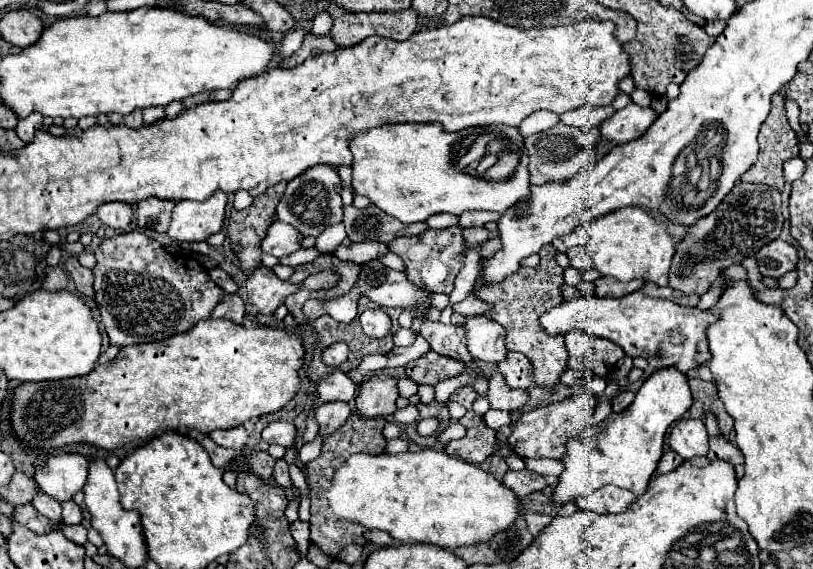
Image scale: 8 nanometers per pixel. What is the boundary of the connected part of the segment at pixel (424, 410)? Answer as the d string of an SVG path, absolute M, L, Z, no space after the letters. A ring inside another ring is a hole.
M431 401L429 405L419 403L417 409L419 409L419 415L449 415L447 403L437 403L437 401Z

